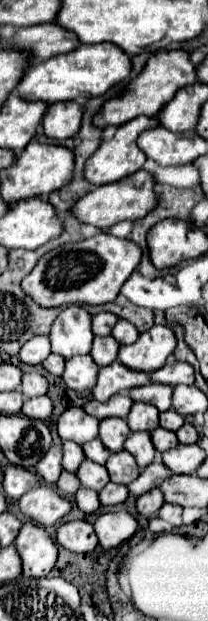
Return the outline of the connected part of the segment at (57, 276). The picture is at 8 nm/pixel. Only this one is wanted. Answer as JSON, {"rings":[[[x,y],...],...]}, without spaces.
{"rings":[[[97,233],[79,243],[65,243],[49,253],[45,253],[35,269],[23,279],[21,287],[25,295],[31,295],[39,307],[63,307],[73,303],[101,305],[109,303],[119,295],[121,285],[137,269],[141,261],[139,245],[117,239],[109,233]]]}

